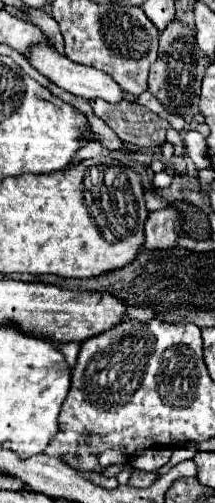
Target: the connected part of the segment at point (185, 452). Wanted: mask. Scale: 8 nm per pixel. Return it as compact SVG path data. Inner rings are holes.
M187 443L187 445L181 445L181 447L175 447L173 449L173 457L169 459L169 463L163 466L161 469L157 471L157 476L160 477L167 473L173 465L177 465L179 461L185 461L185 459L191 459L193 455L197 453L197 445L193 445L193 443Z

